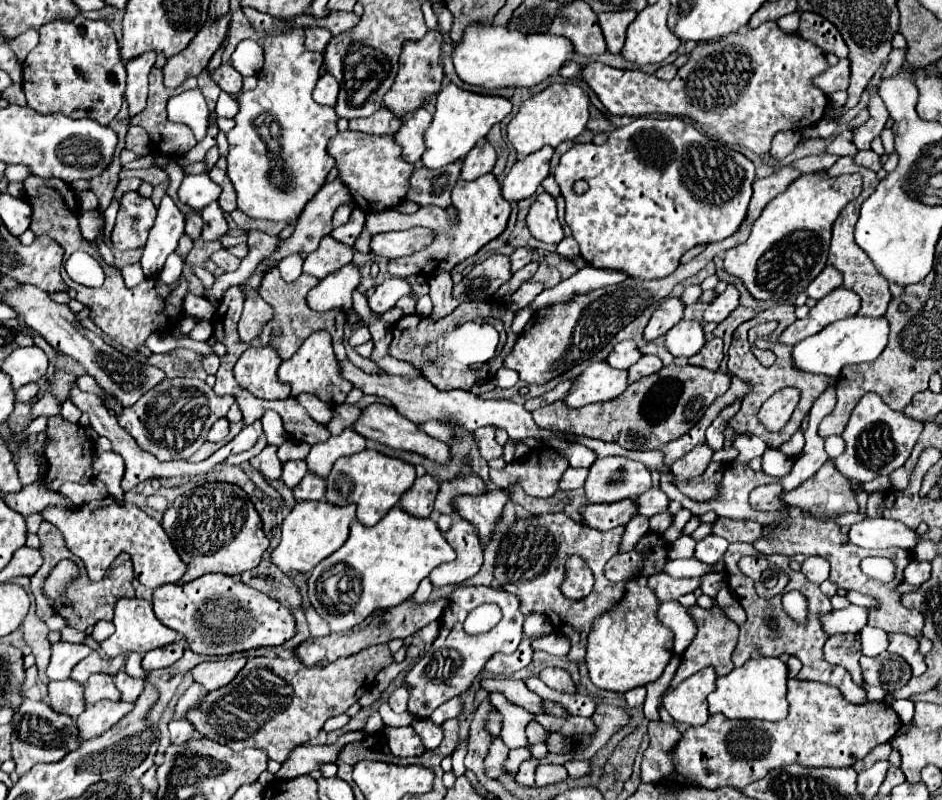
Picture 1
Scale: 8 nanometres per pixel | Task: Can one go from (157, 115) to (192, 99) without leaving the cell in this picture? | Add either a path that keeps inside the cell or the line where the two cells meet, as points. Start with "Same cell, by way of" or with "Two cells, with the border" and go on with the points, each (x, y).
Two cells, with the border (197, 141), (188, 125), (168, 119), (167, 106), (168, 101), (172, 97), (180, 95), (180, 93), (184, 93), (188, 89), (195, 89), (198, 86)

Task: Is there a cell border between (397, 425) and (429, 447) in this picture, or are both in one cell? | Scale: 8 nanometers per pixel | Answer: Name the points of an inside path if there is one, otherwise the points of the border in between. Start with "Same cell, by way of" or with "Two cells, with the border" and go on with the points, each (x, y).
Same cell, by way of (411, 438)

